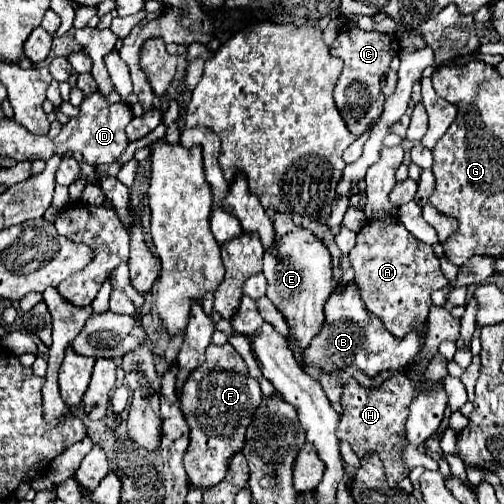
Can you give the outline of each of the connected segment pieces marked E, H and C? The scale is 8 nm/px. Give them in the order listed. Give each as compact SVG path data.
M275 214L275 246L271 254L265 252L263 256L263 274L267 278L267 298L287 316L287 324L291 328L293 340L289 342L297 362L303 362L301 350L309 346L311 338L319 332L323 324L323 304L327 294L333 290L331 282L331 256L327 248L303 226L295 226L291 218L285 214Z
M405 372L395 374L379 388L363 388L357 384L355 378L351 378L343 388L343 396L341 396L343 414L337 426L337 436L339 440L347 440L359 458L367 456L369 452L379 454L385 466L385 476L389 486L397 486L405 476L409 476L401 460L401 448L403 448L403 430L409 416L409 406L415 396L417 390L415 386L411 386L411 380Z
M347 22L341 26L333 46L331 54L343 60L343 72L335 86L335 104L349 128L349 132L359 138L365 134L373 120L377 120L383 112L385 96L381 92L381 76L389 70L391 60L399 54L399 40L391 34L381 32L365 32L357 24Z

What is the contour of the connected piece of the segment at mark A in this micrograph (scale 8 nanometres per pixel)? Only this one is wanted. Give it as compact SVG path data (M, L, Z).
M391 218L391 222L367 222L357 234L357 244L349 252L349 258L367 310L381 318L385 328L399 338L427 320L431 292L449 282L441 274L433 248L411 236L397 218Z

